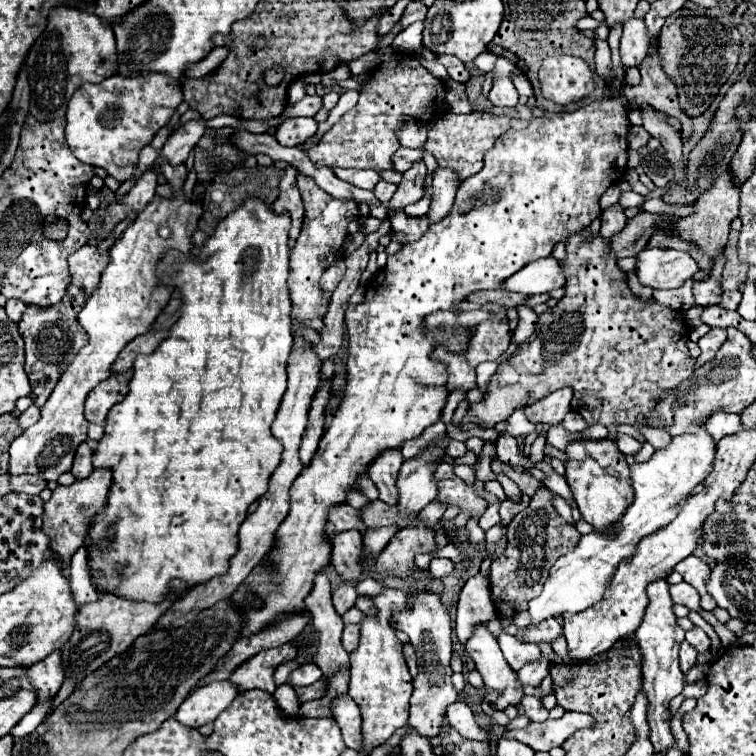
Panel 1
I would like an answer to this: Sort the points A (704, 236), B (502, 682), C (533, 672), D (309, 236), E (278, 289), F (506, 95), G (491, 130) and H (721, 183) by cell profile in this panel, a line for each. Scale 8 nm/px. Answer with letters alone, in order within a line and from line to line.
A H
B
C
D
E
F
G

